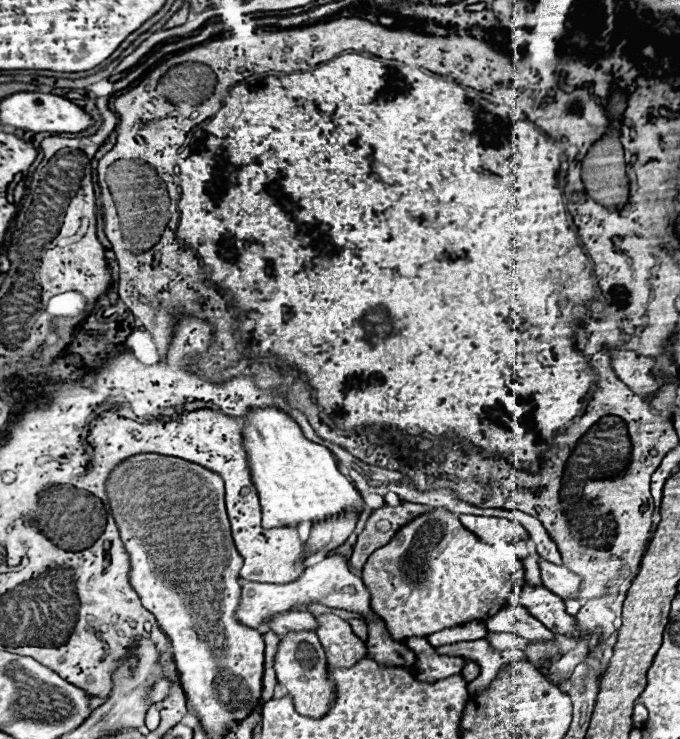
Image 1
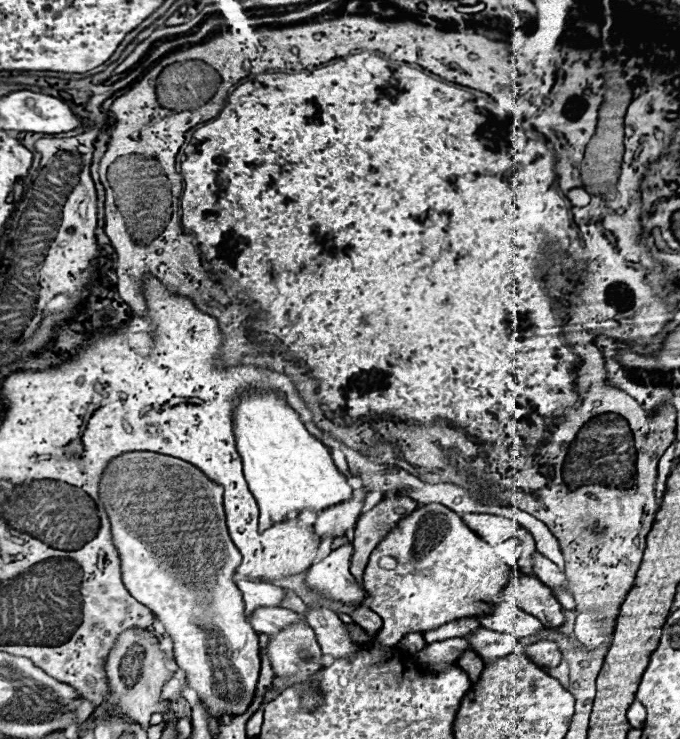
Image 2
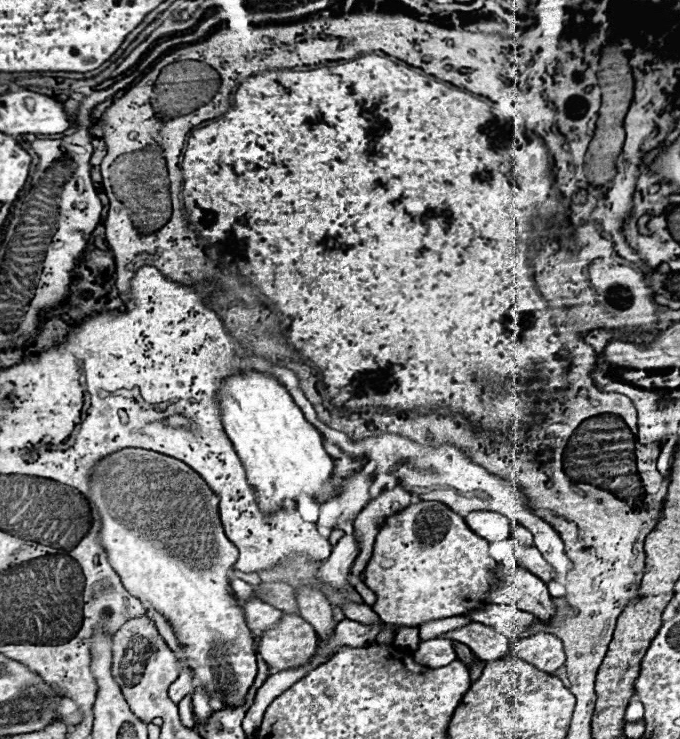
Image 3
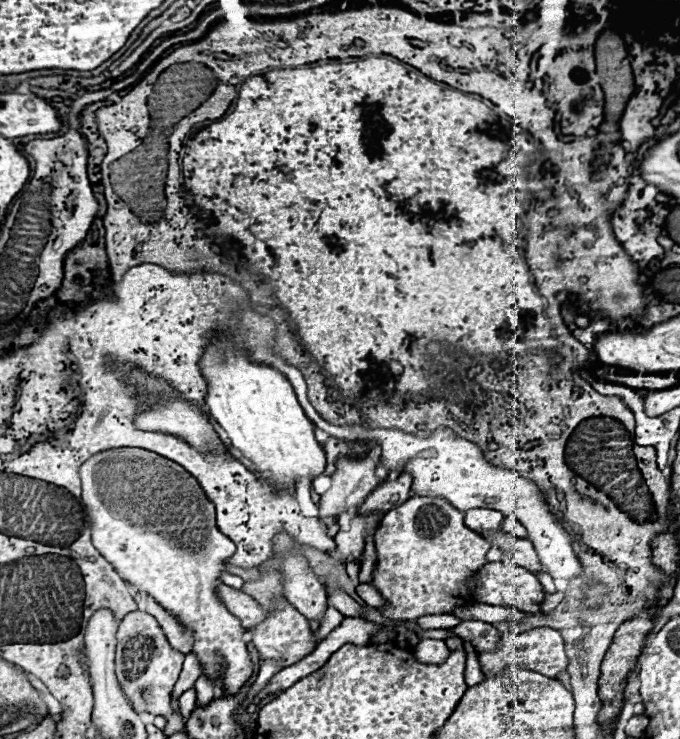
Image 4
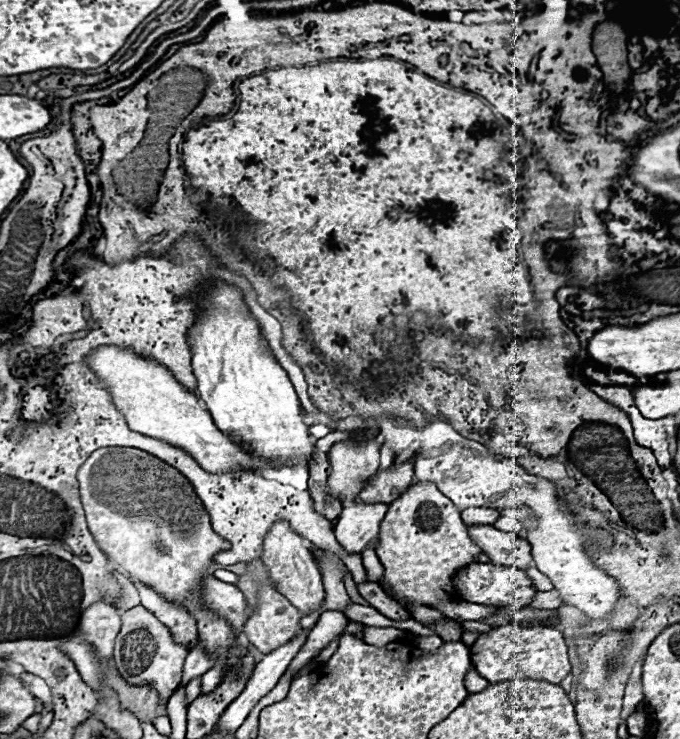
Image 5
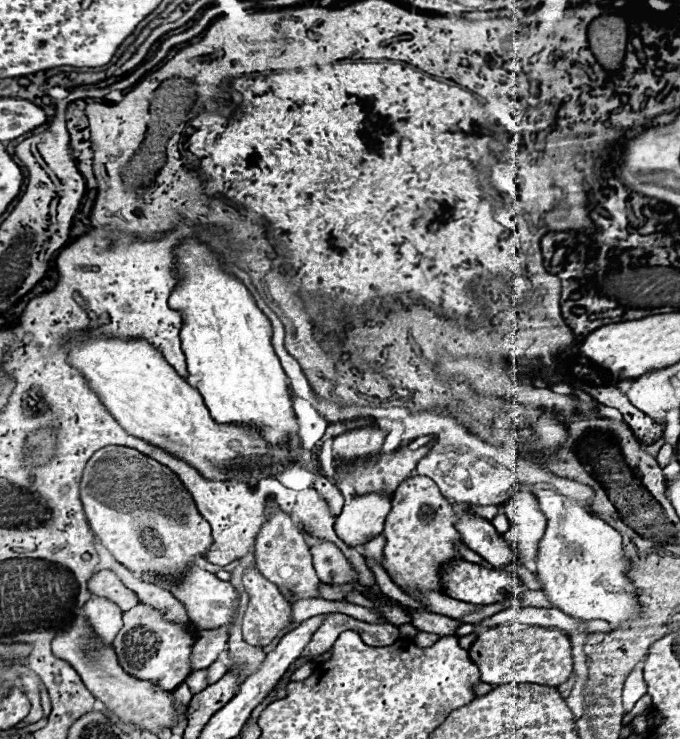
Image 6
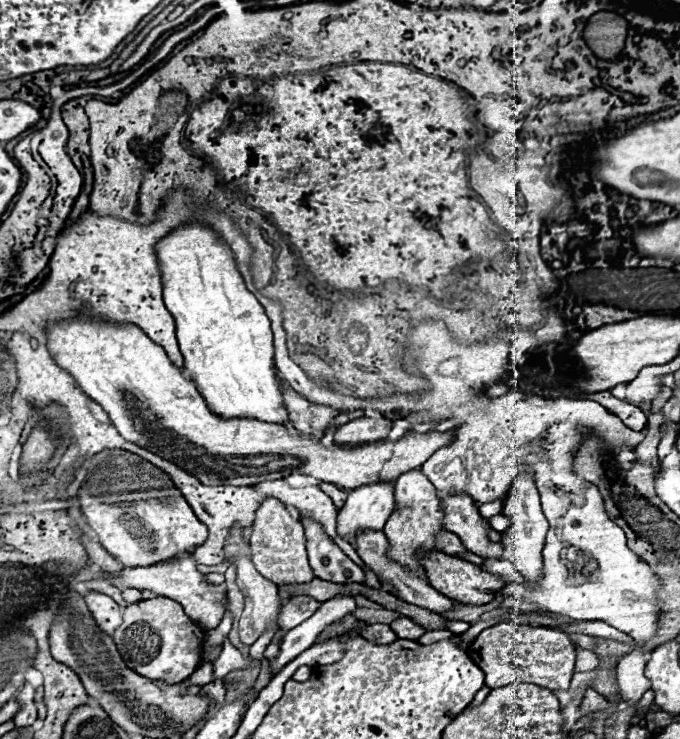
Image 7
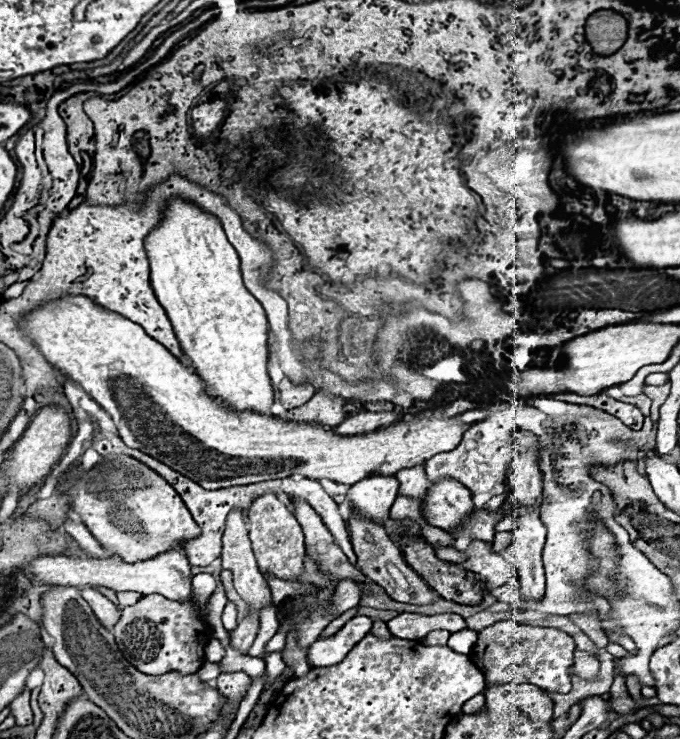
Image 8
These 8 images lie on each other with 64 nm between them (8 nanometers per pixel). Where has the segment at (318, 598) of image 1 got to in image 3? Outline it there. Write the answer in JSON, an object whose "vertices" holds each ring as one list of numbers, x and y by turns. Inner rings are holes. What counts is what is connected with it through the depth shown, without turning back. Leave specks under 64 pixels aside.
{"vertices":[[344,534,338,540,338,544,332,548,332,554,328,556,328,560,320,566,316,578,334,588,348,586,348,570,356,560,358,550,360,546,356,540,356,534],[230,578,230,586,232,586,234,594,240,596,240,598,246,598,246,600,248,598,254,598,254,586,252,584,246,584,240,578]]}

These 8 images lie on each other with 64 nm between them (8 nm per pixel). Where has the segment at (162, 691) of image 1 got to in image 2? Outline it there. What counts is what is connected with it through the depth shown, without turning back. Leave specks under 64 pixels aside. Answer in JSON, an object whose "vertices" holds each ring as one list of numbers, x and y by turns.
{"vertices":[[178,674,178,678,172,678,170,682,166,682,166,684,164,684,162,696,164,696,166,700,178,700,178,698,184,694,184,690,186,690,186,688,188,688,186,676]]}

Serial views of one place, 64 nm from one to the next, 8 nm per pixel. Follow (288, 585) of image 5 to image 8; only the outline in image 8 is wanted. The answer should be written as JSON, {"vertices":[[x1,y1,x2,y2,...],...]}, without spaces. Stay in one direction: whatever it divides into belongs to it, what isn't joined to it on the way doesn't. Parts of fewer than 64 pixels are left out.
{"vertices":[[266,492,258,496,248,508,248,536,252,540,252,550,258,560,258,568,262,574,274,574,278,578,290,580,302,572,302,558,304,558,304,536,302,528,296,522,294,514,282,504,276,494]]}

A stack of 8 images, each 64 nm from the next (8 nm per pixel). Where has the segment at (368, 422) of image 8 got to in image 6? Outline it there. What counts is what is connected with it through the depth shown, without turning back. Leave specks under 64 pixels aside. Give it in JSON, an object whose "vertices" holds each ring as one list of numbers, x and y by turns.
{"vertices":[[370,422,366,426,356,426,334,438,334,458,356,460,362,456,376,454,384,444,386,432]]}

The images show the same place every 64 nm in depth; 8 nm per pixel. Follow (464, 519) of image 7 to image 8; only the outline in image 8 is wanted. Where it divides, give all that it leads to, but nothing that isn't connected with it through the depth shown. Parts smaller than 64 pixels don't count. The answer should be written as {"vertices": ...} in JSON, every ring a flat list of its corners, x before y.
{"vertices":[[440,478,426,490,424,518,436,528,456,526,472,510,474,504,470,500,470,490,452,478]]}

